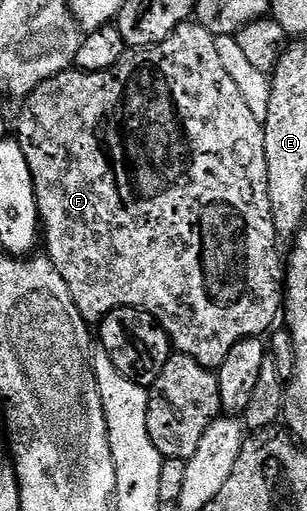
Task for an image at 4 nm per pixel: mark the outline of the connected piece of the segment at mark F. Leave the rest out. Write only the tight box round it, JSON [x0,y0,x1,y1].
[17,21,285,369]

